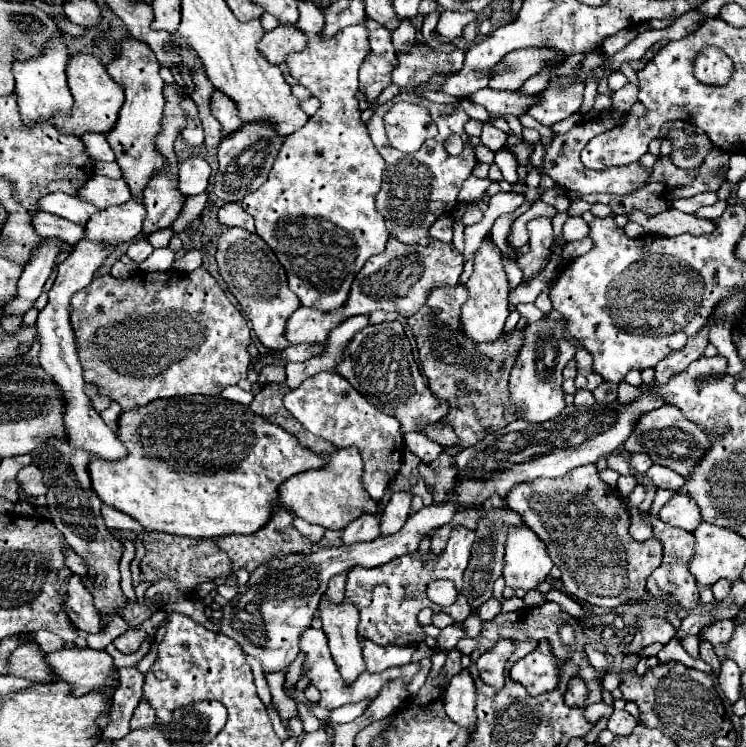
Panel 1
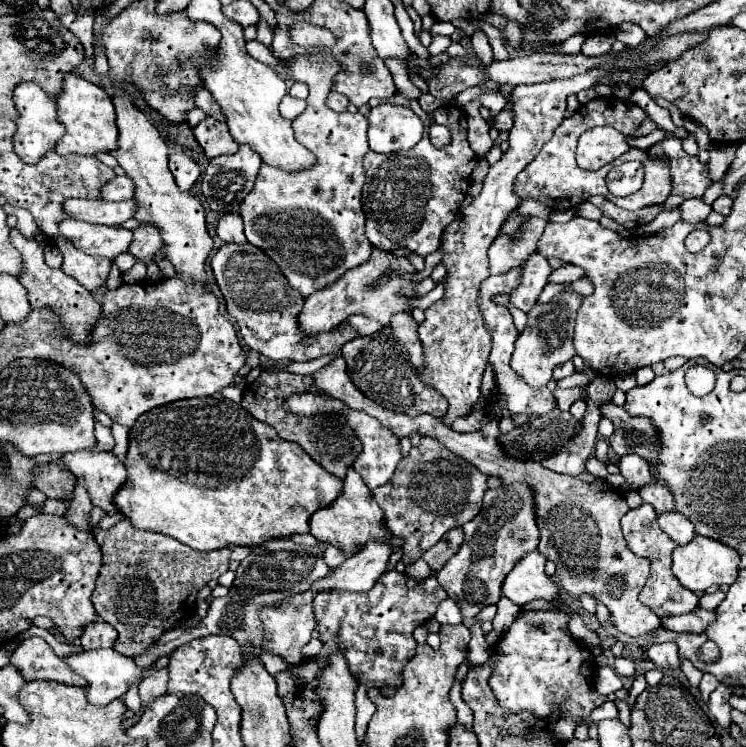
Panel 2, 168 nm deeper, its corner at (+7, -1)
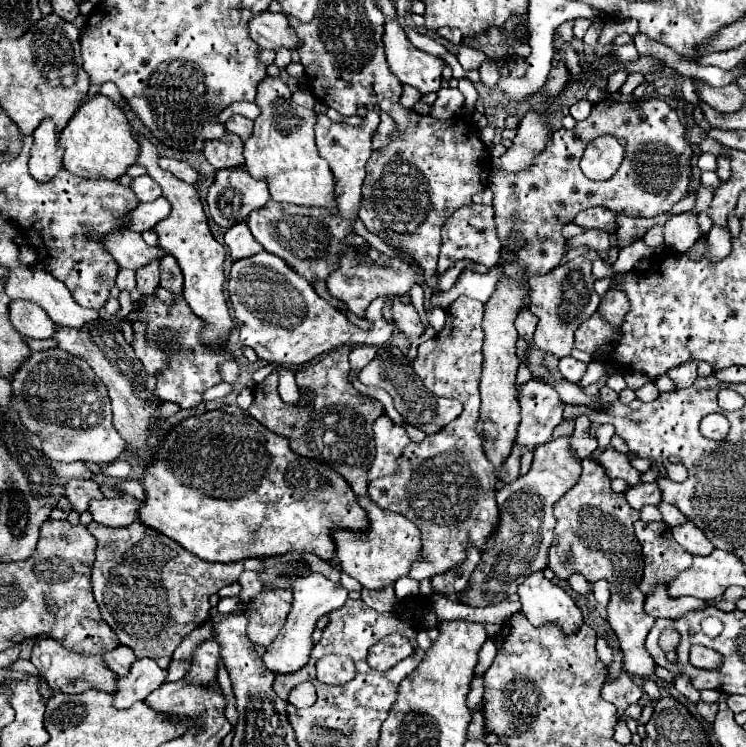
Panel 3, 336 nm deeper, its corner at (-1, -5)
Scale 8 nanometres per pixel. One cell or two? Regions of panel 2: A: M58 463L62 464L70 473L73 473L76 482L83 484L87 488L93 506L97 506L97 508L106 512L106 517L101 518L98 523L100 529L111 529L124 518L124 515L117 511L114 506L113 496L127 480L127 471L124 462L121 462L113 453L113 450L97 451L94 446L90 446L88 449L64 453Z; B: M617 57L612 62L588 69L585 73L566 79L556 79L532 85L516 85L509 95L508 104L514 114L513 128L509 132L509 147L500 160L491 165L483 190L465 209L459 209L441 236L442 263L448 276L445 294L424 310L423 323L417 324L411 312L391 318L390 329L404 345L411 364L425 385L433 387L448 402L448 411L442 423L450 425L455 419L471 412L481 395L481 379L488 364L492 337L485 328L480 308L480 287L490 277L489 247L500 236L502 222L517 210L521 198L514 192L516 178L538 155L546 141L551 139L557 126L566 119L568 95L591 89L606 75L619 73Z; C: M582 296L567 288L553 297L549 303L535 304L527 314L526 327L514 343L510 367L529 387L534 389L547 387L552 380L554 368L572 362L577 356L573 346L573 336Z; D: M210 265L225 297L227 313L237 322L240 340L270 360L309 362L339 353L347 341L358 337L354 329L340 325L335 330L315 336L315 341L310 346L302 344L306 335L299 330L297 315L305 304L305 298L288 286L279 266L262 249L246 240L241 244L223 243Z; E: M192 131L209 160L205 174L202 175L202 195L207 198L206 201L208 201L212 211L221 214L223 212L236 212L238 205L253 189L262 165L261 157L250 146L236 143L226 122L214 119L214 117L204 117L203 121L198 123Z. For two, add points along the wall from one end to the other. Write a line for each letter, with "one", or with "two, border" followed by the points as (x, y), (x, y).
A: one
B: two, border (419, 325), (417, 327), (417, 335), (423, 350), (423, 368), (419, 373)
C: one
D: one
E: two, border (240, 145), (234, 152), (218, 154), (209, 160)

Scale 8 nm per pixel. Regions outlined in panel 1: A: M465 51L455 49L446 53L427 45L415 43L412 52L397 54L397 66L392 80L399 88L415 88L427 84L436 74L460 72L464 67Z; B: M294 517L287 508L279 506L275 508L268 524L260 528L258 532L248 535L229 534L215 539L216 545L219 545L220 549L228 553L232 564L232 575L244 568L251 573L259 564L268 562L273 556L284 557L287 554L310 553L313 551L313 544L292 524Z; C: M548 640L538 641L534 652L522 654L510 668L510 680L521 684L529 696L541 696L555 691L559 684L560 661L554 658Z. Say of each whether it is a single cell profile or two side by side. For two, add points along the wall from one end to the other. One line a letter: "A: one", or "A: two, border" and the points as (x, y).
A: one
B: one
C: one

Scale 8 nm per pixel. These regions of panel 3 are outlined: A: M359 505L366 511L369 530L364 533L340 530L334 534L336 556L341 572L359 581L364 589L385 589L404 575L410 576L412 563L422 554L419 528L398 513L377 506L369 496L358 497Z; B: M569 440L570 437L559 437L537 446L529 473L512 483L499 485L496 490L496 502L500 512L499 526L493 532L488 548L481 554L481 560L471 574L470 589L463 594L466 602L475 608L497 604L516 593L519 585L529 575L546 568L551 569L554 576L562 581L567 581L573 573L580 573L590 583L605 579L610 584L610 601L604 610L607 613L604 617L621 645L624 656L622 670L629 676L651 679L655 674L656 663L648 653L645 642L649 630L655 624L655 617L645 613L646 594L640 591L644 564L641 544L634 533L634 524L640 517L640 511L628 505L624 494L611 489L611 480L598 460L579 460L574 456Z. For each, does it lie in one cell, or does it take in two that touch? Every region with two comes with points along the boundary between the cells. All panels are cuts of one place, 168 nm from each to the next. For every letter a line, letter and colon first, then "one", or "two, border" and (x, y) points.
A: one
B: two, border (582, 460), (578, 480), (552, 505), (555, 523), (553, 540), (547, 554), (548, 567)

